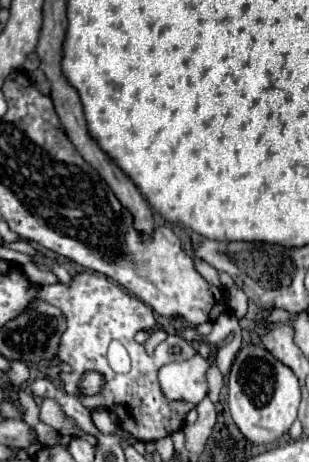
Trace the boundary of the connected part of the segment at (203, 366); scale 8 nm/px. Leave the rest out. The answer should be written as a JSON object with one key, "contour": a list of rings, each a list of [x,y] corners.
{"contour":[[[196,354],[190,360],[184,360],[184,362],[164,364],[158,370],[158,382],[164,392],[164,398],[168,402],[184,400],[194,406],[192,412],[188,412],[188,416],[186,416],[186,426],[194,424],[196,406],[208,392],[208,384],[204,380],[206,370],[208,370],[208,362],[200,354]]]}

